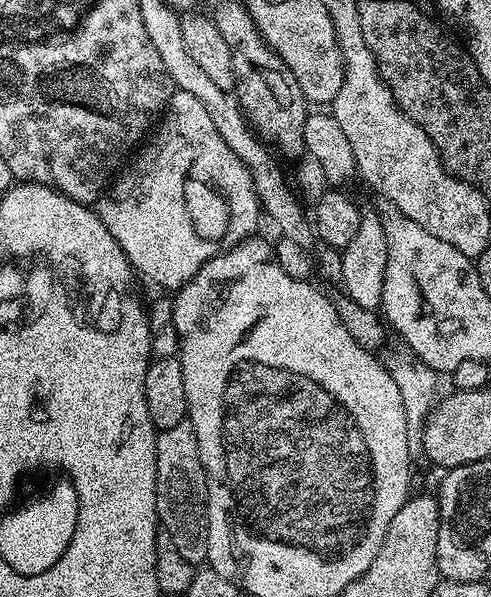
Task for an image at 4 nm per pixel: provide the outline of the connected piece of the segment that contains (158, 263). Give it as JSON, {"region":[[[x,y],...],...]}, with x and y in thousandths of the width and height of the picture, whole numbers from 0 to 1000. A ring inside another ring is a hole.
{"region":[[[365,151],[352,152],[342,168],[342,178],[330,189],[330,199],[316,209],[308,228],[291,243],[293,256],[271,271],[269,283],[236,310],[230,307],[206,327],[191,343],[191,353],[204,363],[208,379],[216,379],[216,385],[224,385],[224,399],[232,399],[232,405],[240,405],[240,412],[248,412],[257,432],[287,464],[293,461],[297,467],[312,469],[326,482],[365,486],[379,472],[387,472],[387,466],[395,466],[395,459],[403,459],[403,452],[422,436],[446,429],[450,422],[477,414],[479,409],[491,409],[497,402],[507,400],[519,390],[513,387],[527,379],[530,369],[534,370],[534,350],[530,333],[513,315],[509,285],[497,276],[493,265],[485,265],[477,258],[477,251],[468,251],[468,245],[460,245],[460,238],[452,238],[452,224],[444,224],[444,218],[436,218],[436,203],[428,199],[428,191],[420,191],[420,178],[411,178],[411,171],[403,171],[403,164],[395,164],[395,157],[379,157]]]}

